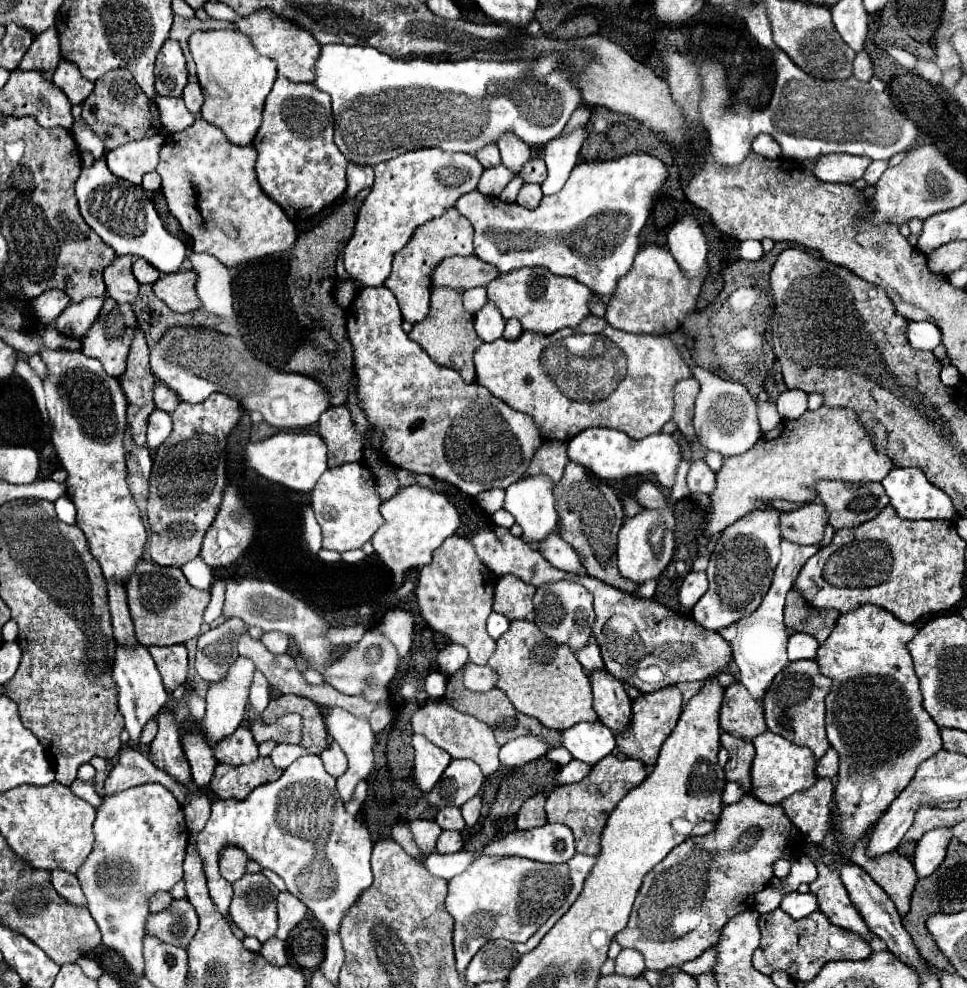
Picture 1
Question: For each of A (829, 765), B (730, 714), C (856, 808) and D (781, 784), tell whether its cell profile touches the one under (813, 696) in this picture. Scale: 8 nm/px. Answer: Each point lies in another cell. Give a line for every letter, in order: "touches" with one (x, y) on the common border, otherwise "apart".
A: touches (823, 754)
B: touches (763, 716)
C: touches (824, 699)
D: touches (793, 742)

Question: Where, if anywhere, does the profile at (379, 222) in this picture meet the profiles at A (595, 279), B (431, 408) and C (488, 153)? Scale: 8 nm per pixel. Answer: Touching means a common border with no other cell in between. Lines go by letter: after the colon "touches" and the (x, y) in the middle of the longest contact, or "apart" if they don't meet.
A: touches (464, 194)
B: touches (373, 286)
C: touches (479, 162)

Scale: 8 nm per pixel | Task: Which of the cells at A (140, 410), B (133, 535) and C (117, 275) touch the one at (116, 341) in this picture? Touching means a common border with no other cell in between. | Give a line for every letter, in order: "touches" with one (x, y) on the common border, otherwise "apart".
A: touches (128, 353)
B: touches (100, 364)
C: touches (118, 302)

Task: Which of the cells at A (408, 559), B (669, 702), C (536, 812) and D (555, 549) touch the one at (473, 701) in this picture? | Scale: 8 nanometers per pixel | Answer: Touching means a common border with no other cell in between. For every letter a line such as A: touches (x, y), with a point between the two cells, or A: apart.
A: apart
B: apart
C: apart
D: apart

